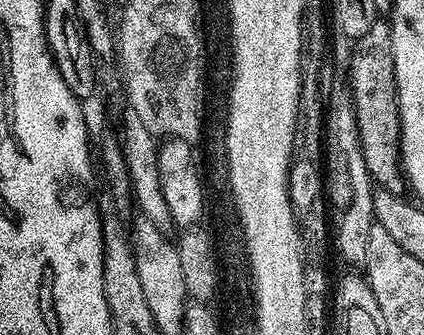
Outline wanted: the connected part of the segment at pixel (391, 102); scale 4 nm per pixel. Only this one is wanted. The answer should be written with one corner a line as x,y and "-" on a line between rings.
377,20
365,36
354,39
351,50
351,102
355,105
359,147
365,156
374,185
394,194
403,194
405,179
399,157
399,105
395,87
393,68
393,44
391,43
391,23

